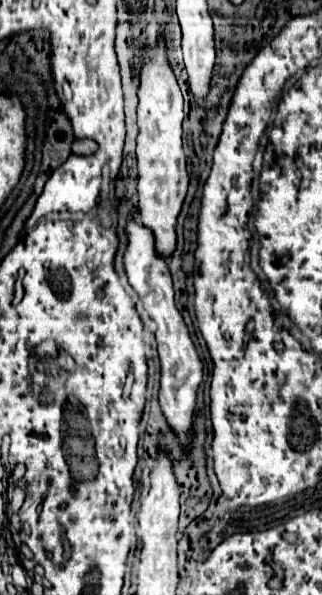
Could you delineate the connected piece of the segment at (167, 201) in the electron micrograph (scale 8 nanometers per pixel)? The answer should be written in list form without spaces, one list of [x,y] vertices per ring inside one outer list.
[[[165,43],[145,49],[145,65],[141,71],[139,85],[139,107],[137,107],[137,191],[139,191],[139,219],[153,231],[155,253],[163,259],[171,259],[177,249],[177,217],[181,213],[189,175],[185,169],[185,153],[181,147],[181,121],[183,121],[183,97],[175,81],[173,69],[165,57]]]

